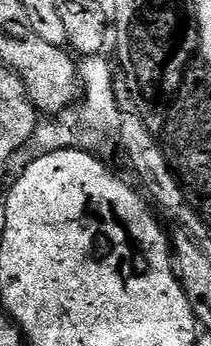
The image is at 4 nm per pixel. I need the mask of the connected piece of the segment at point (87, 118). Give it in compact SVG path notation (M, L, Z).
M90 56L81 63L80 86L84 93L80 101L73 108L67 108L49 120L39 121L32 139L35 151L44 154L75 148L93 151L94 142L100 141L113 126L115 129L119 125L120 109L114 99L114 70L104 59L102 56Z

